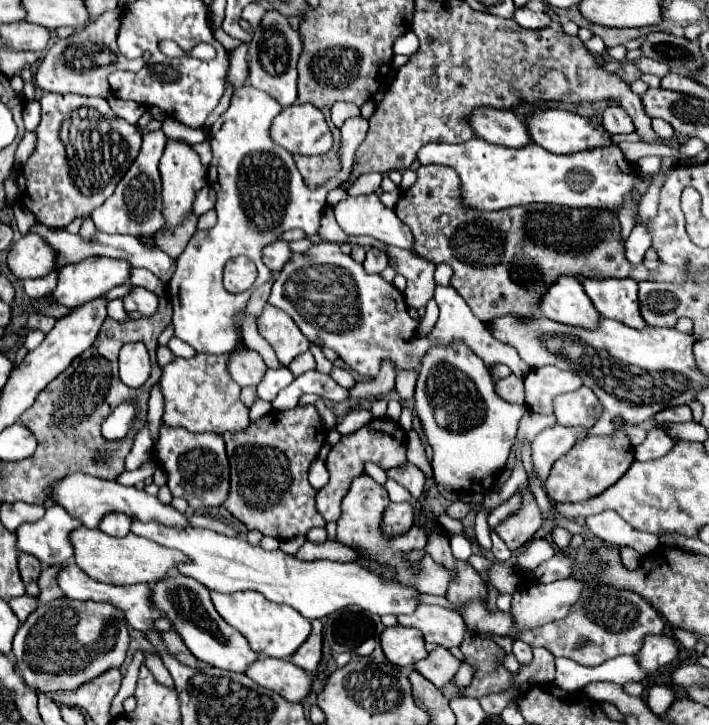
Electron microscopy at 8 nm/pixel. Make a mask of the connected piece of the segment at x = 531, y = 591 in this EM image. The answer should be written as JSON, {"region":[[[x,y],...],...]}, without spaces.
{"region":[[[562,579],[548,585],[522,587],[514,593],[512,615],[518,629],[532,629],[554,619],[564,619],[578,601],[584,583],[580,579]]]}

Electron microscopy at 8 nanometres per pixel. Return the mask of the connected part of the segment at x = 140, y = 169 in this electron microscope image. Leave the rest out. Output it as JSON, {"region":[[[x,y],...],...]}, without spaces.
{"region":[[[152,131],[144,135],[142,141],[142,149],[140,155],[136,157],[136,161],[132,163],[132,167],[128,169],[128,173],[122,177],[122,181],[118,183],[114,195],[110,199],[106,199],[104,205],[100,205],[94,213],[92,213],[92,221],[96,225],[98,231],[108,233],[108,235],[116,235],[116,233],[126,233],[126,235],[150,235],[156,233],[162,223],[162,183],[160,183],[160,173],[158,173],[158,163],[162,157],[162,151],[166,147],[168,139],[162,131]]]}

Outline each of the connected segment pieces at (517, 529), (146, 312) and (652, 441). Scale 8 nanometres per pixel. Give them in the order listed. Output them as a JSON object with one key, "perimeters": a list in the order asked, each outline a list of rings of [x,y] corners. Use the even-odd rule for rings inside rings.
{"perimeters":[[[[526,493],[526,501],[518,513],[508,517],[504,523],[500,523],[494,531],[496,535],[508,545],[508,549],[516,551],[520,549],[526,541],[532,539],[532,535],[540,529],[542,525],[542,513],[530,493]]],[[[130,285],[130,291],[122,301],[124,301],[124,309],[128,313],[140,311],[144,317],[154,315],[156,307],[158,307],[158,297],[152,291],[138,287],[138,285]]],[[[654,427],[652,431],[648,431],[648,437],[642,445],[634,447],[634,457],[636,461],[654,461],[662,455],[666,455],[672,449],[672,439],[668,439],[666,435],[658,433],[658,427]]]]}

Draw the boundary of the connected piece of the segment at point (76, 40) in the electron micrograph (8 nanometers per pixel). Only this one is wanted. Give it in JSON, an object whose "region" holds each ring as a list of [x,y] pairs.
{"region":[[[104,13],[94,23],[86,25],[82,31],[74,33],[68,39],[60,39],[56,45],[50,47],[46,57],[42,59],[38,73],[36,73],[36,85],[44,91],[52,93],[78,93],[78,95],[92,95],[92,97],[110,97],[110,83],[108,75],[112,71],[138,71],[144,67],[142,59],[126,59],[118,47],[116,47],[116,35],[120,27],[120,15],[116,13]]]}

